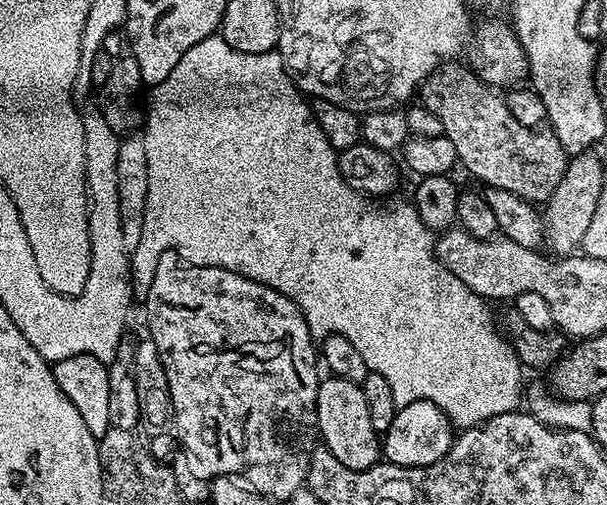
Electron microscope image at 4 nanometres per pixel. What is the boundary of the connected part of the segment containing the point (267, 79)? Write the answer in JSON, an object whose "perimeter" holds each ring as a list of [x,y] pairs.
{"perimeter":[[[222,36],[206,38],[201,40],[201,44],[193,44],[193,48],[189,48],[189,52],[185,52],[185,56],[177,60],[177,68],[173,68],[173,72],[169,72],[169,76],[165,76],[161,84],[153,87],[150,94],[145,106],[145,129],[141,134],[149,168],[149,192],[141,224],[141,240],[137,248],[129,254],[131,296],[136,303],[146,303],[151,287],[151,273],[155,271],[157,260],[167,250],[174,250],[193,266],[225,268],[229,272],[244,274],[249,280],[281,292],[289,300],[293,300],[293,304],[297,304],[297,308],[305,316],[312,338],[322,340],[330,334],[345,336],[345,340],[349,340],[349,344],[353,344],[353,348],[361,352],[368,371],[377,376],[385,376],[385,381],[393,392],[396,407],[408,406],[414,402],[432,402],[447,413],[447,419],[455,428],[480,426],[490,418],[520,409],[525,367],[515,354],[515,347],[504,337],[500,327],[499,330],[495,327],[495,318],[487,307],[490,306],[488,299],[474,294],[435,257],[436,235],[419,219],[414,205],[374,206],[370,197],[345,184],[345,180],[339,175],[338,153],[331,147],[321,124],[315,119],[311,102],[287,73],[278,49],[260,54],[246,54],[237,52],[237,48],[229,48]]]}

